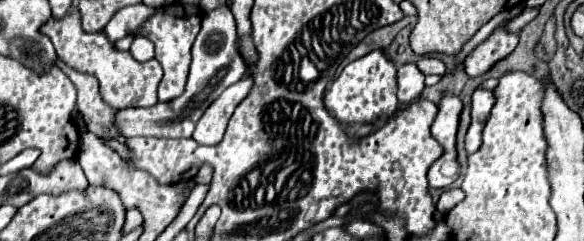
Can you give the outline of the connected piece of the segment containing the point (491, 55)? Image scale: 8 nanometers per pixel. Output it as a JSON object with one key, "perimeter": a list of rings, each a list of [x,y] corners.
{"perimeter":[[[496,29],[466,57],[466,67],[464,67],[466,75],[468,77],[484,75],[498,61],[506,59],[516,49],[516,45],[518,45],[518,33],[512,33],[508,29]]]}

